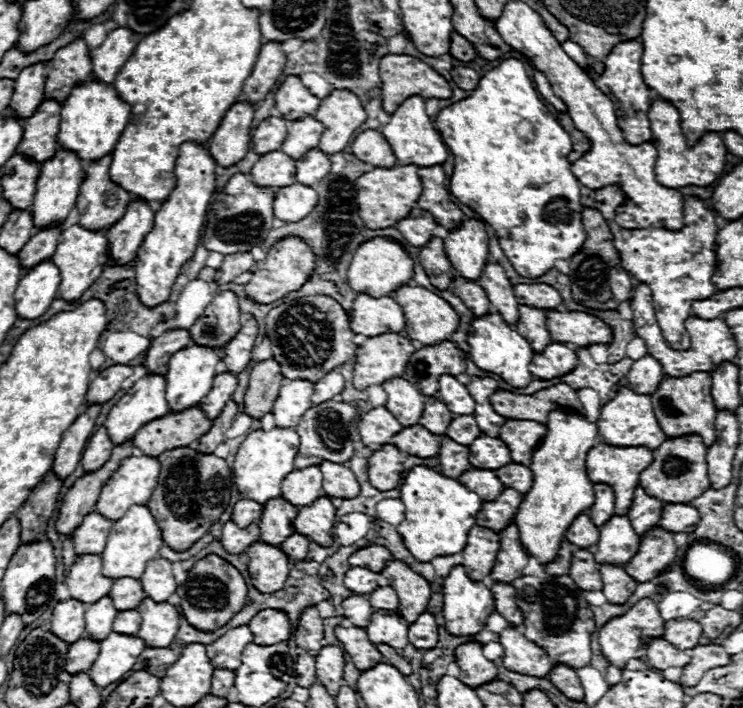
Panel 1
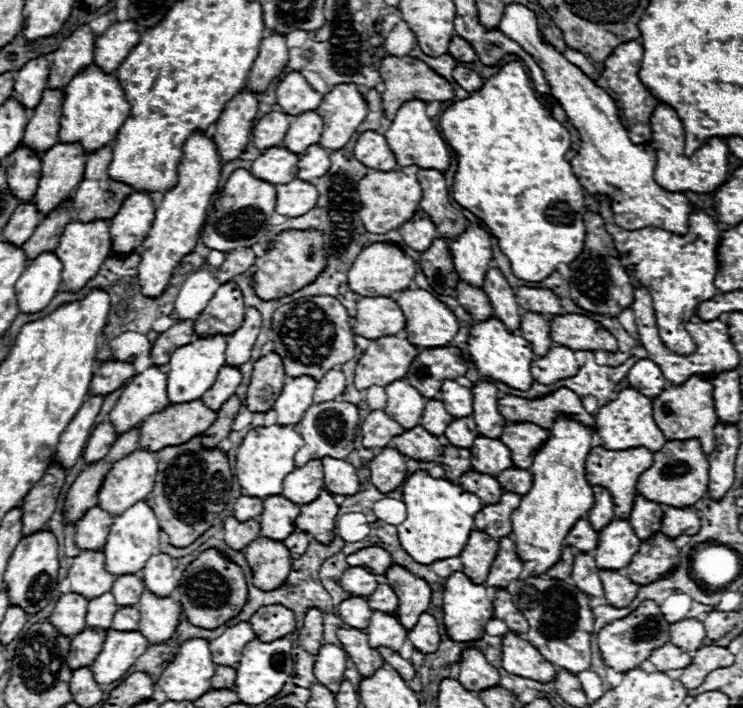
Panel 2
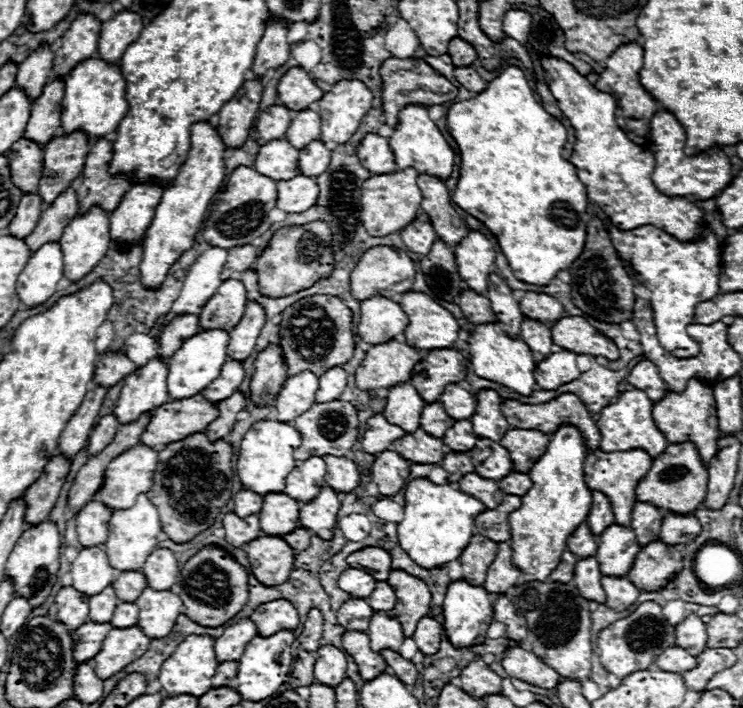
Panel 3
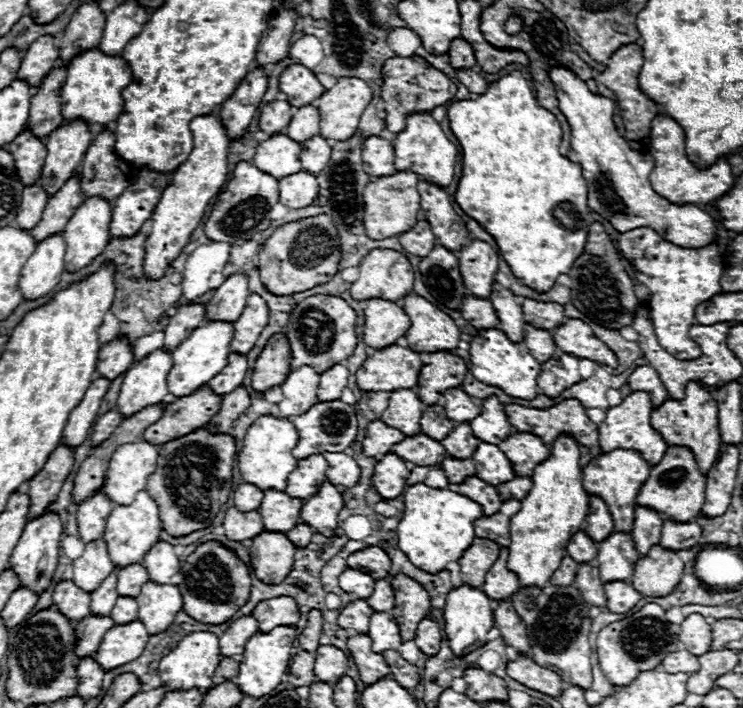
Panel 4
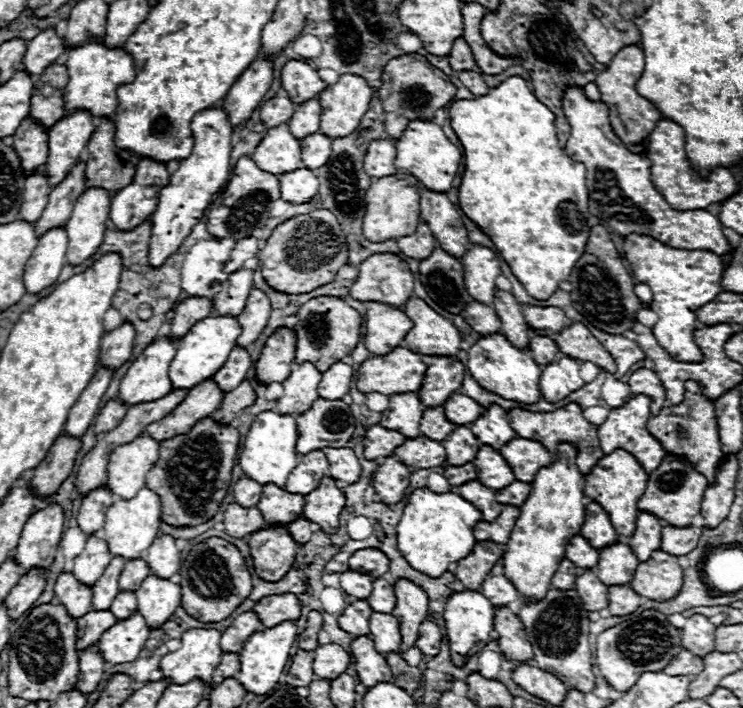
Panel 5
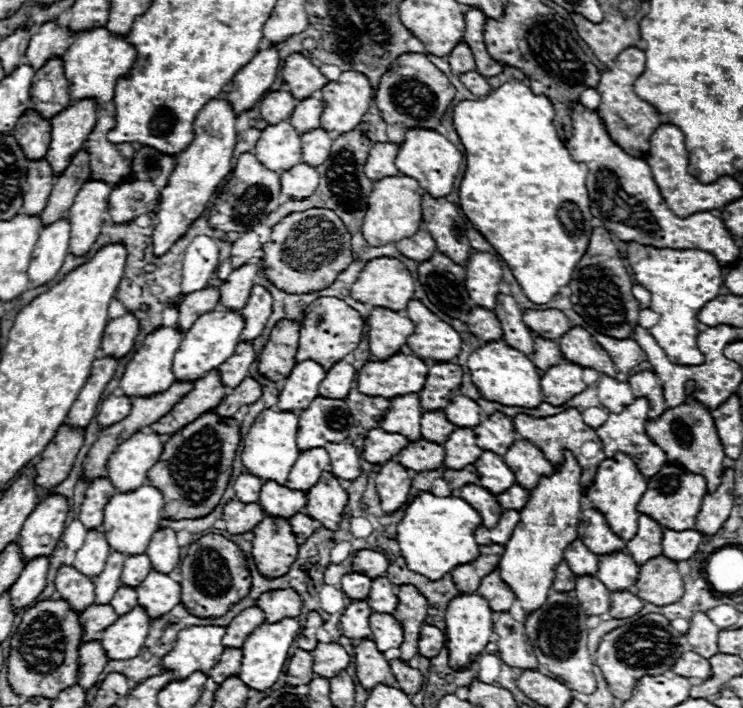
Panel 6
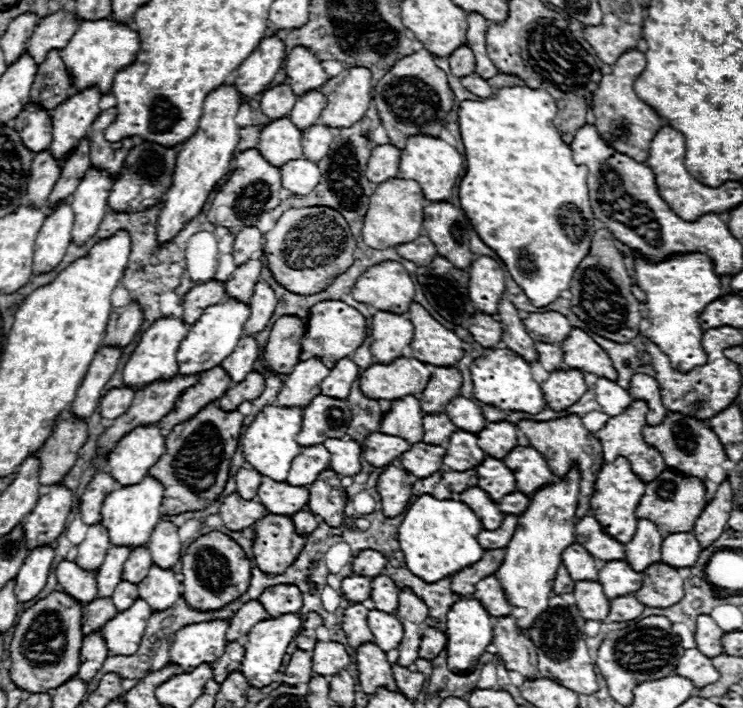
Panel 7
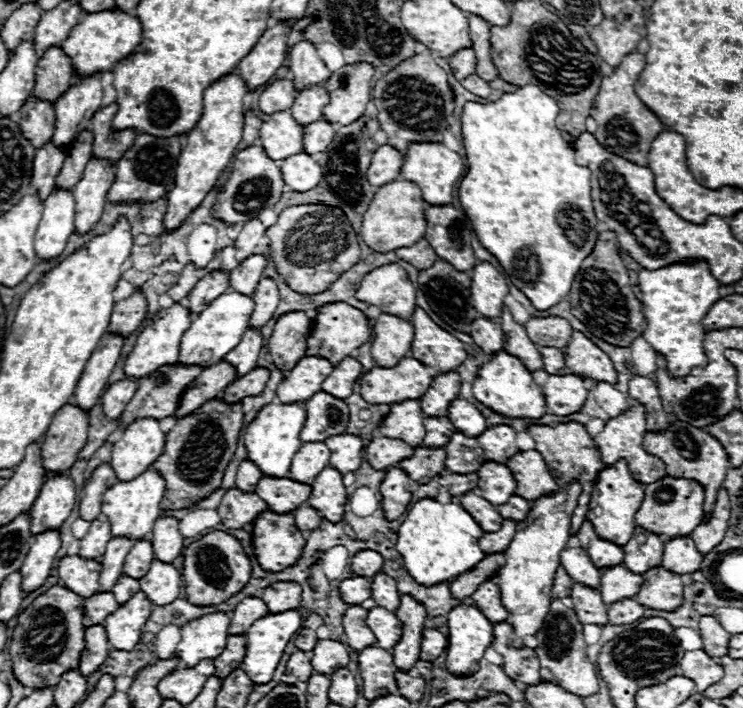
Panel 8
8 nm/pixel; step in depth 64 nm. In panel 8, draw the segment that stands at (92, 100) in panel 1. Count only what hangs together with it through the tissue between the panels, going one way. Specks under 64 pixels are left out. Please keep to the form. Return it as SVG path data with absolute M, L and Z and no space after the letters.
M114 8L108 12L86 14L84 20L74 26L68 40L60 44L60 48L62 52L66 52L66 56L70 56L70 64L74 64L74 72L86 78L86 76L110 72L118 60L124 60L140 44L140 36L142 36L142 28L138 18Z

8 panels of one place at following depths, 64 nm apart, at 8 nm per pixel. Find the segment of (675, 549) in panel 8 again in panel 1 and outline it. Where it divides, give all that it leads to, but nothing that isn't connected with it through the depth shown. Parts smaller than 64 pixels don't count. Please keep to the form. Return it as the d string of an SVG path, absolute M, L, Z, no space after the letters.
M664 504L660 526L668 532L694 532L700 514L690 504Z

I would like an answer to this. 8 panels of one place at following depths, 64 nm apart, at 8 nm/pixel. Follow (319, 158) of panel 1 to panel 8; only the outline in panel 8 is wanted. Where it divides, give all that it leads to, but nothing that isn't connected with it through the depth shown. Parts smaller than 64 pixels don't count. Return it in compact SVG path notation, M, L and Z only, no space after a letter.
M326 120L308 124L302 128L302 132L304 132L304 152L310 152L310 154L324 152L334 138L334 126L328 124Z

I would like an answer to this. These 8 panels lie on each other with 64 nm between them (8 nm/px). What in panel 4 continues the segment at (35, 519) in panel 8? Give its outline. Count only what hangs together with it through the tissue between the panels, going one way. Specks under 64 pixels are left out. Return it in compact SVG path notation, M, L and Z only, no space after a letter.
M46 512L44 516L30 520L26 524L18 544L14 546L14 552L12 552L10 564L8 564L8 568L14 568L14 572L18 572L22 588L30 588L32 592L38 592L38 596L42 596L50 588L52 576L58 566L60 540L62 540L62 522L54 512Z

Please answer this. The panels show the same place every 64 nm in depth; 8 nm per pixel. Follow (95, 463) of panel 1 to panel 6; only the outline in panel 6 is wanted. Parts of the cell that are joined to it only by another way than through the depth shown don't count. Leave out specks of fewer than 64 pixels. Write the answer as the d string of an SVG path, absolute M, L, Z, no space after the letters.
M110 394L104 402L102 408L98 410L98 426L108 428L110 424L116 424L130 412L130 398L124 394Z

